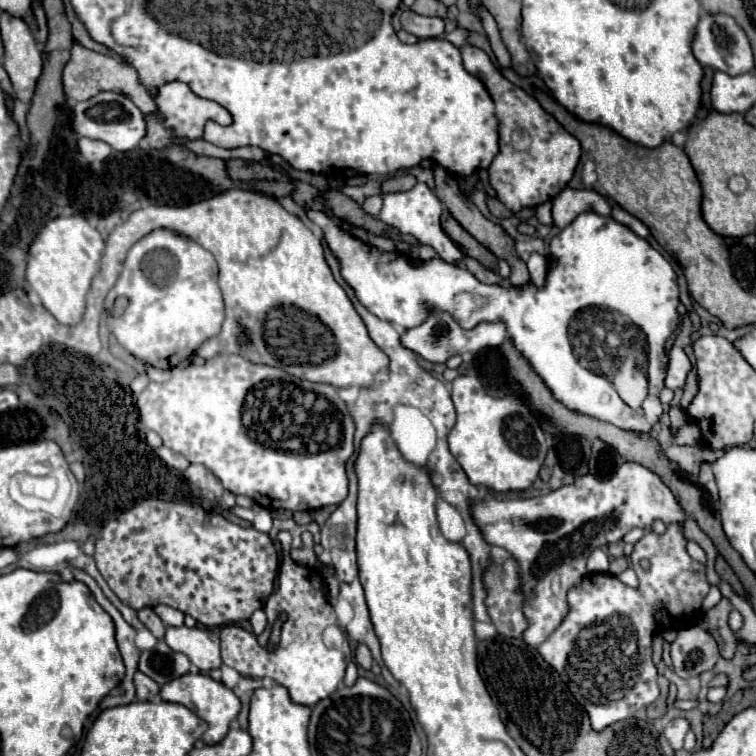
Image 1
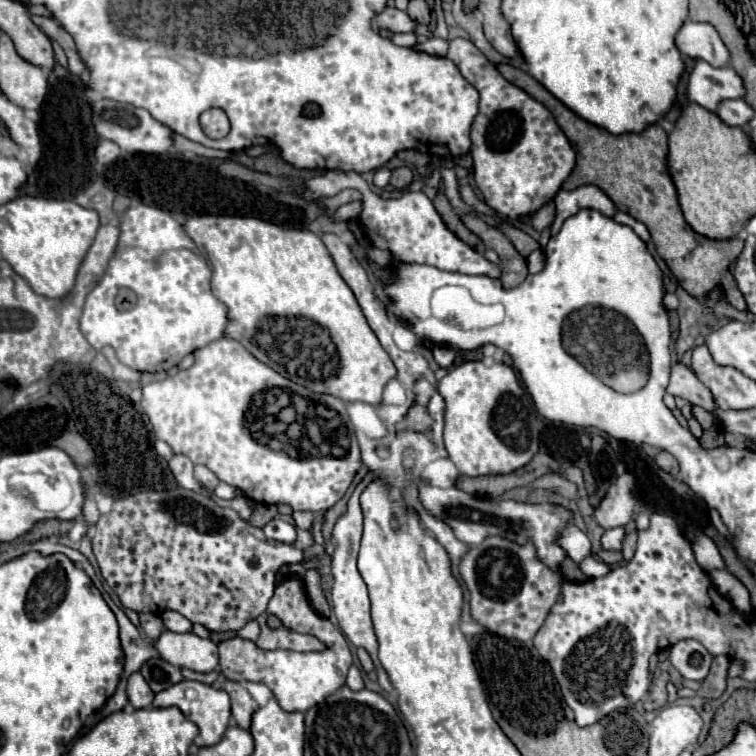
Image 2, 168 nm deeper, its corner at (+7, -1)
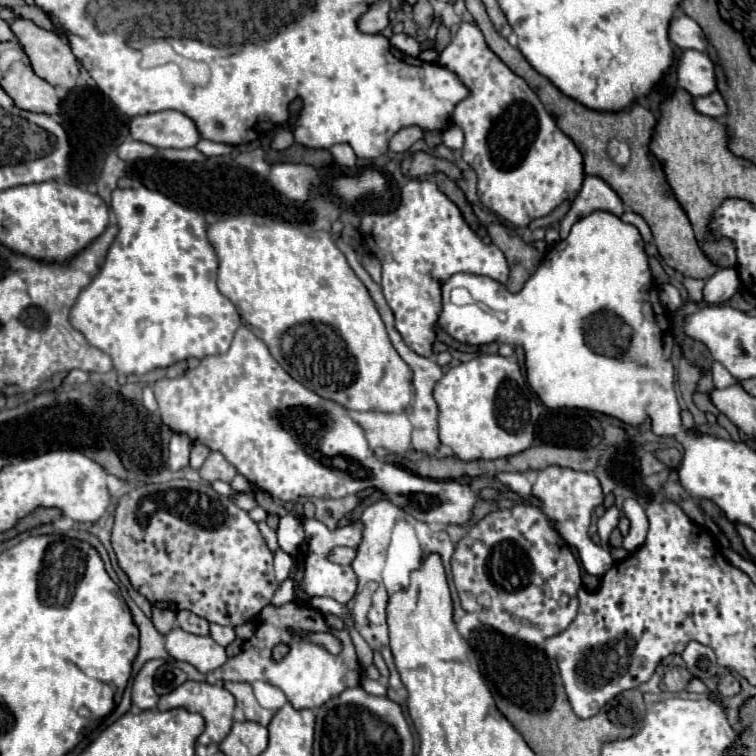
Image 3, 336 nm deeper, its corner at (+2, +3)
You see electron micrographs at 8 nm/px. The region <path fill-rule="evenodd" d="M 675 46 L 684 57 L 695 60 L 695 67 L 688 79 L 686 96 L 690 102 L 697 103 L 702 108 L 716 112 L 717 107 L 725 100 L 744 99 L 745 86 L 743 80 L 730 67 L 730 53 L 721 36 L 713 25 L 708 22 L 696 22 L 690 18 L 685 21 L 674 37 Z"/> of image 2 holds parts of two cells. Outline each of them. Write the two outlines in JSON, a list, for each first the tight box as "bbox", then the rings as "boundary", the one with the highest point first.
[{"bbox":[674,21,730,68],"boundary":[[[685,21],[674,37],[675,46],[684,57],[704,62],[715,68],[730,65],[730,53],[721,36],[708,22]]]},{"bbox":[688,60,746,112],"boundary":[[[704,60],[695,62],[688,82],[689,101],[711,112],[716,112],[725,100],[744,99],[746,93],[743,80],[733,67],[715,68]]]}]

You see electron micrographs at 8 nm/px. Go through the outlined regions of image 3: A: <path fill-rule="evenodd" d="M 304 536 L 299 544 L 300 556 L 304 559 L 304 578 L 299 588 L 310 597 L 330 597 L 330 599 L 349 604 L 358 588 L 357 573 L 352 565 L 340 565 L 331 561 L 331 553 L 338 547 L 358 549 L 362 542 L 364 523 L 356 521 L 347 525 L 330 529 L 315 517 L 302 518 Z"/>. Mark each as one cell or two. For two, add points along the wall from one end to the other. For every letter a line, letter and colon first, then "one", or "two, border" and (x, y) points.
A: one

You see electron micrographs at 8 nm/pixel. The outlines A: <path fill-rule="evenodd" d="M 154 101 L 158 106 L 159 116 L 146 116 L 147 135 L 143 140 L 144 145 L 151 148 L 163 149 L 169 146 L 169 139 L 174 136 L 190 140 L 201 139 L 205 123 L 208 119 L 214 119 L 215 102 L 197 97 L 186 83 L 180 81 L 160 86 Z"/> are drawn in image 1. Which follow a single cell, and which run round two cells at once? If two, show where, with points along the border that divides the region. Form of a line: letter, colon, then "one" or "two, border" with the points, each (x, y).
A: one

